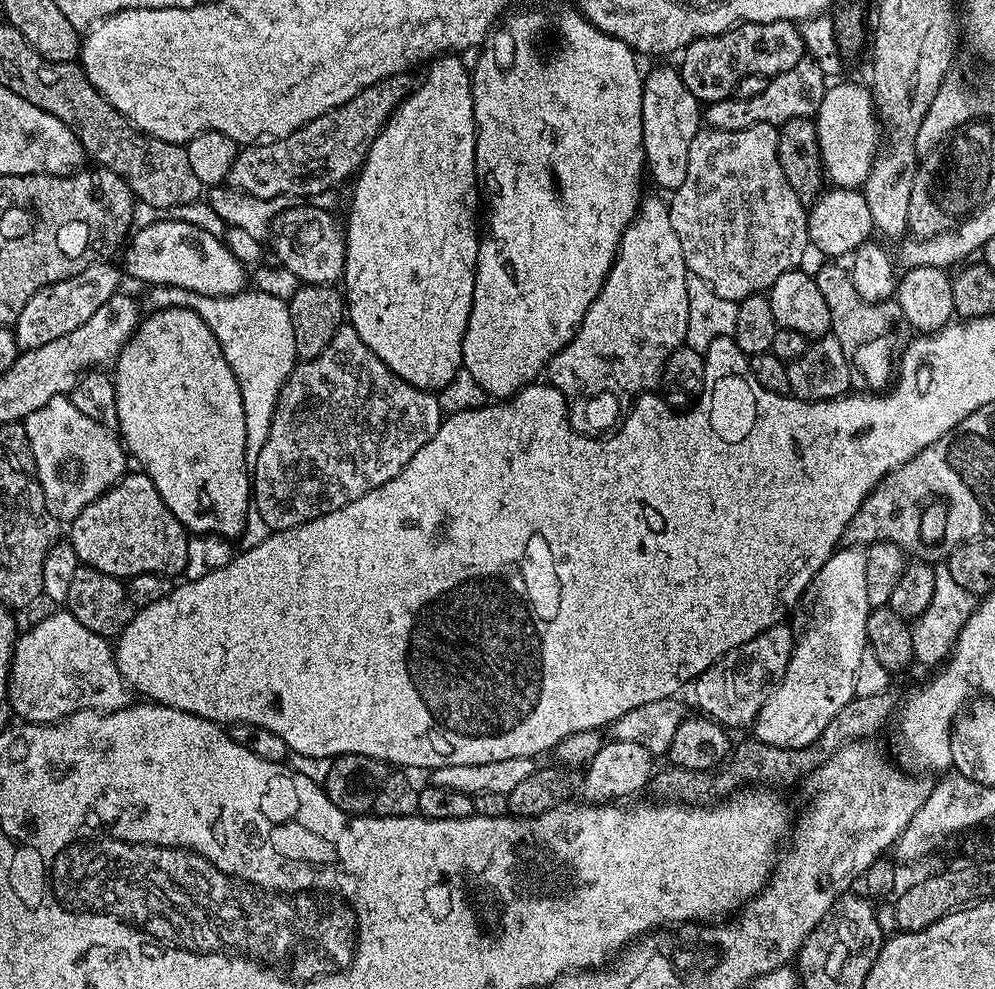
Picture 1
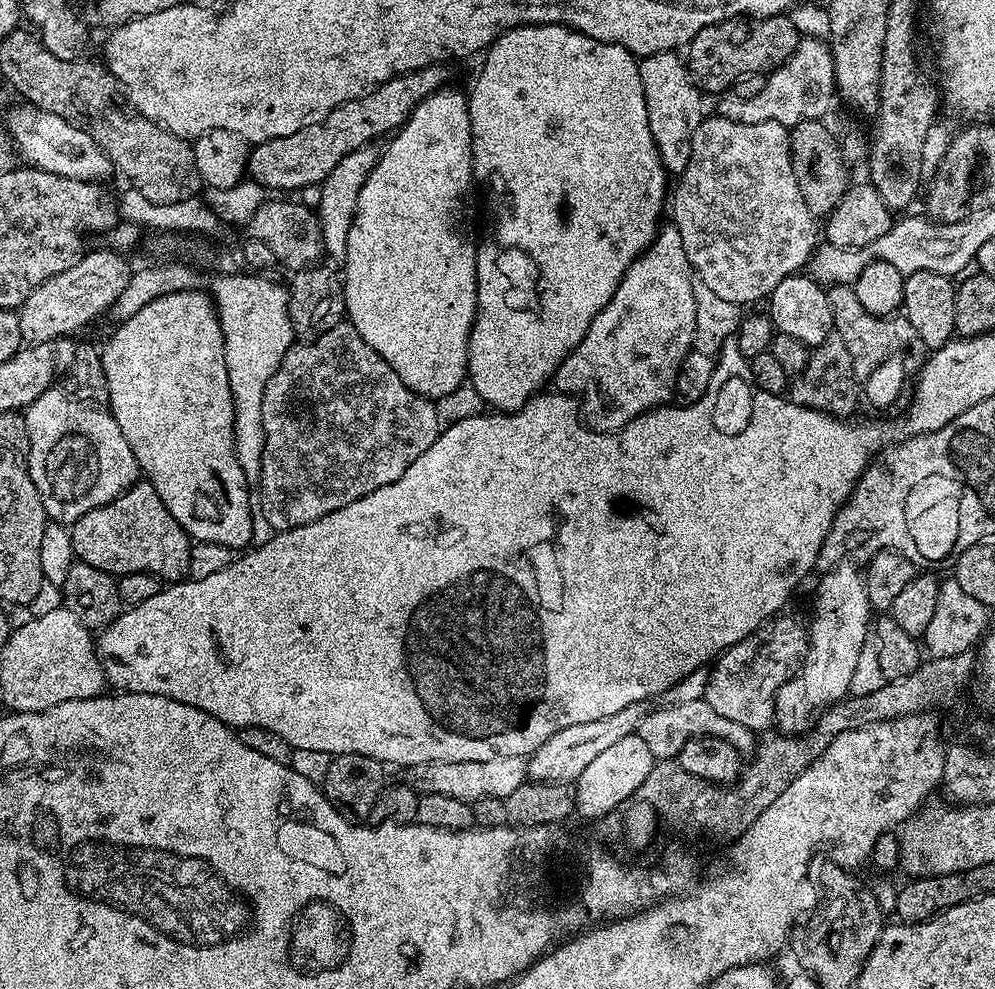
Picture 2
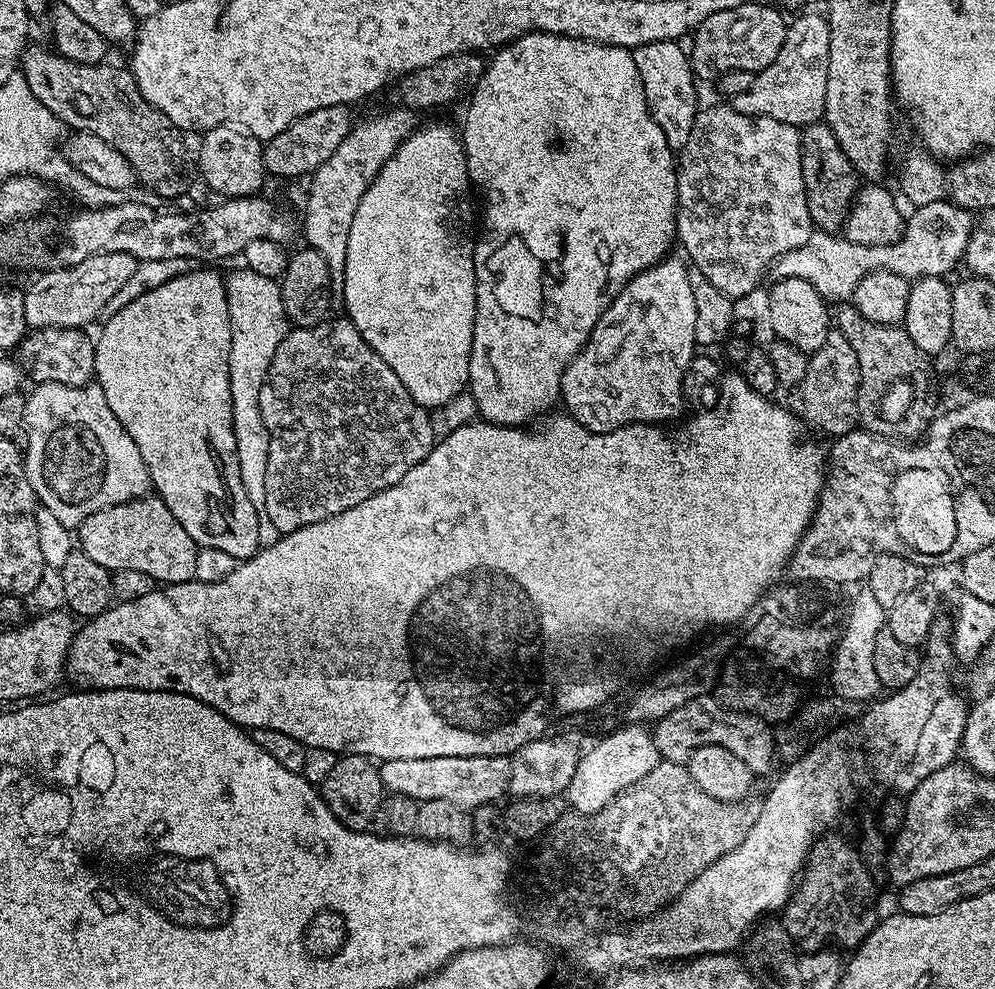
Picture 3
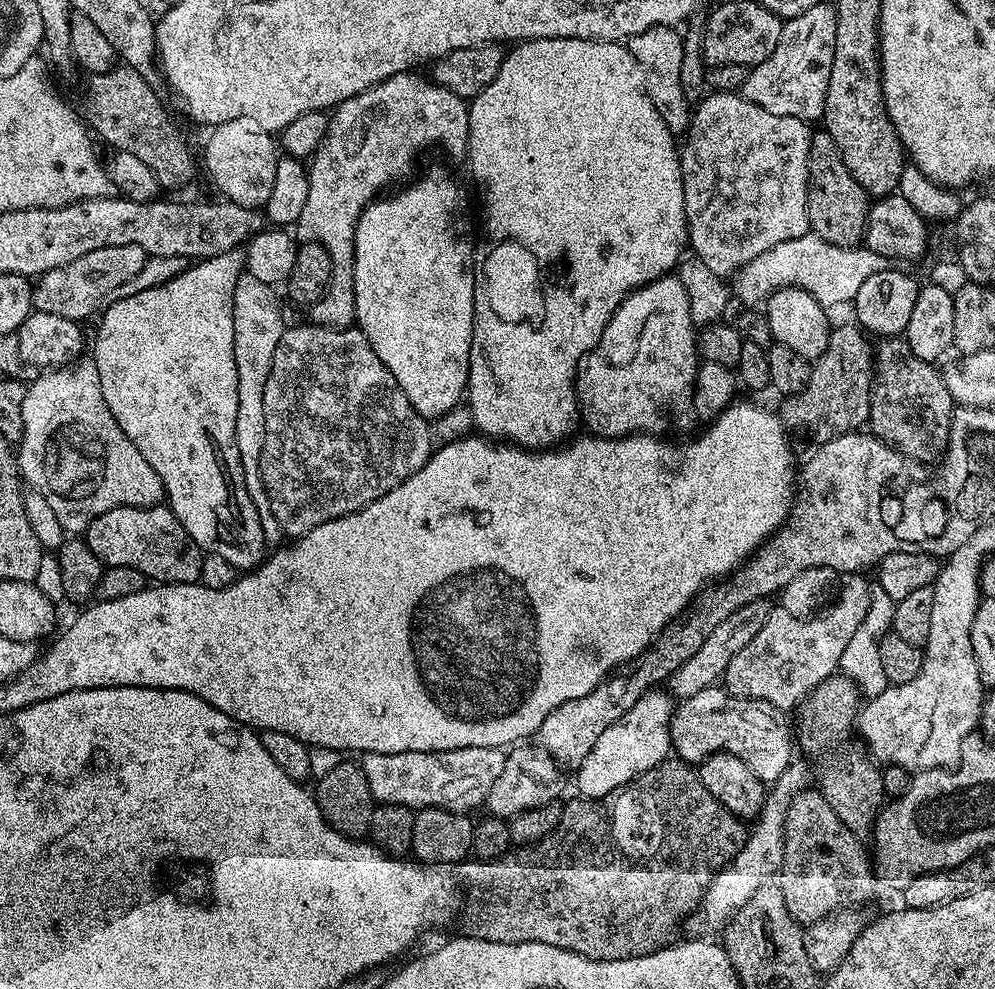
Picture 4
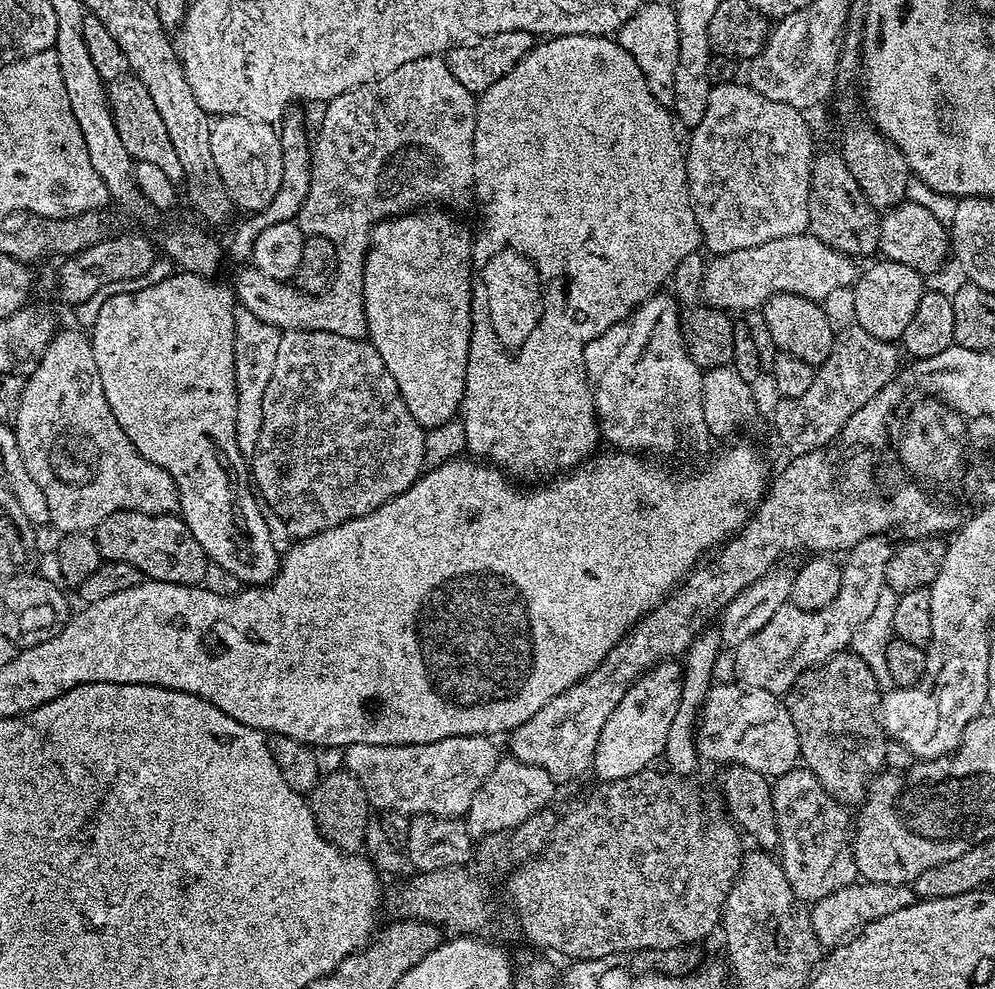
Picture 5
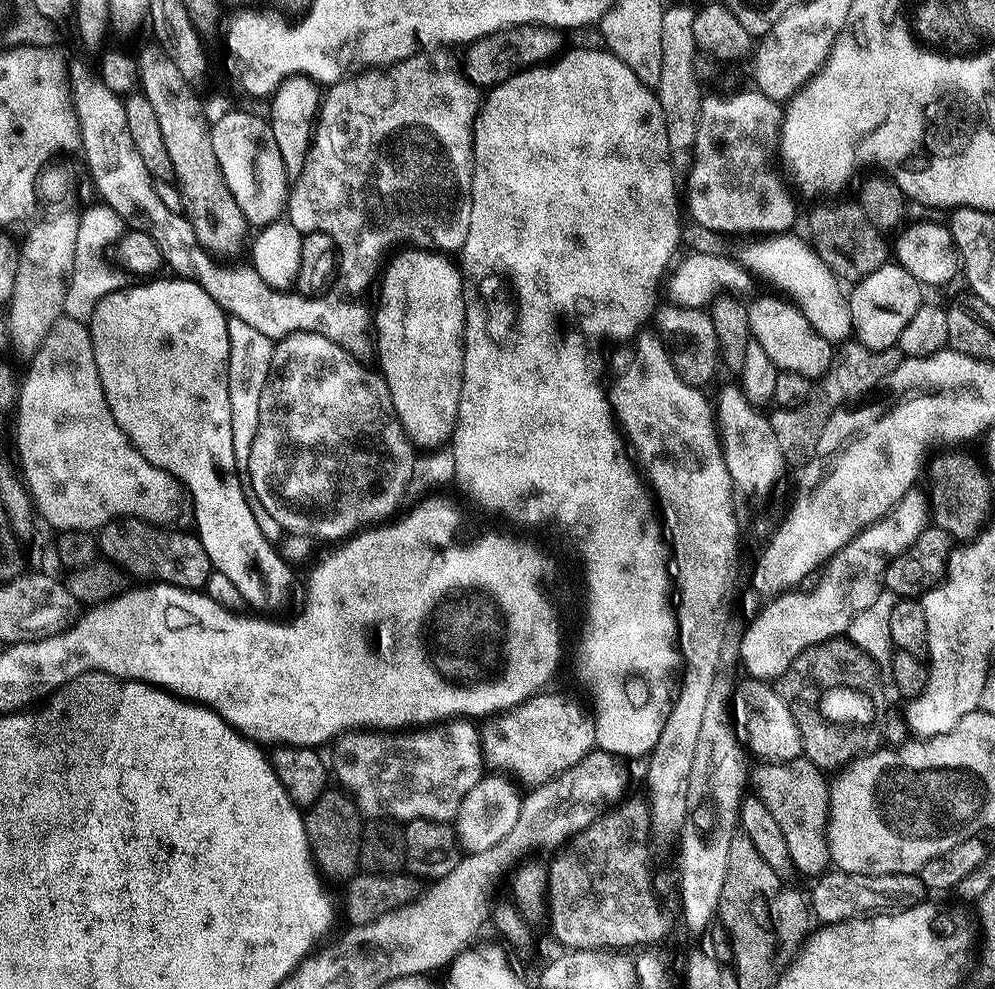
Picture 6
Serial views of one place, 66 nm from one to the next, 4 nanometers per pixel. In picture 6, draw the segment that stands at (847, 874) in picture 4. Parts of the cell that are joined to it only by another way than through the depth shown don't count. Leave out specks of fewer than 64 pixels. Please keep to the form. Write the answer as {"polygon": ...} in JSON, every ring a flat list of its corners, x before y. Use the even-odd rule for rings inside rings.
{"polygon":[[797,758,791,760,788,764,774,765,765,763,760,766,756,773,751,773,750,780,753,784,756,783,754,788,755,793,759,796,760,800,766,802,766,808,770,810,770,814,774,814,774,818,778,821,778,830,782,830,782,838,786,842,786,850,788,851,788,858,793,869,797,868,804,876,812,876,811,878,819,878,829,871,830,861,832,859,832,845,830,843,830,813,832,810,832,793,830,791,830,780,827,779,825,773,814,762,810,762,807,758]]}

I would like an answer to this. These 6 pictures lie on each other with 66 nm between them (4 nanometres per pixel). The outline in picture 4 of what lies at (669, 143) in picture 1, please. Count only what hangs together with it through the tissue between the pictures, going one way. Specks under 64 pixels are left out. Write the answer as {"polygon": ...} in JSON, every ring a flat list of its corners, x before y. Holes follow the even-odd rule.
{"polygon":[[661,26,651,28,642,34,633,37,627,47,630,55,638,62,646,82,646,94,650,94,650,102,654,102,654,110,662,117,662,122,673,134,687,133,690,123,689,97,682,84,682,56,684,54,684,41,681,33,675,27]]}

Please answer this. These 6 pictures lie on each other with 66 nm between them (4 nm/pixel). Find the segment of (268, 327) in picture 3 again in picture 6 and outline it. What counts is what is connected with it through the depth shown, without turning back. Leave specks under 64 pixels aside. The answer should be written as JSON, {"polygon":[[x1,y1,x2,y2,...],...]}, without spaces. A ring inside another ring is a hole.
{"polygon":[[228,316,230,334,230,362,228,363,228,385,230,386,230,431,234,437,234,458,246,462,250,458,250,446,254,446,254,434,258,431,258,401,262,390,266,390,268,375,272,372,272,350,274,342,266,334,254,330,242,318]]}

